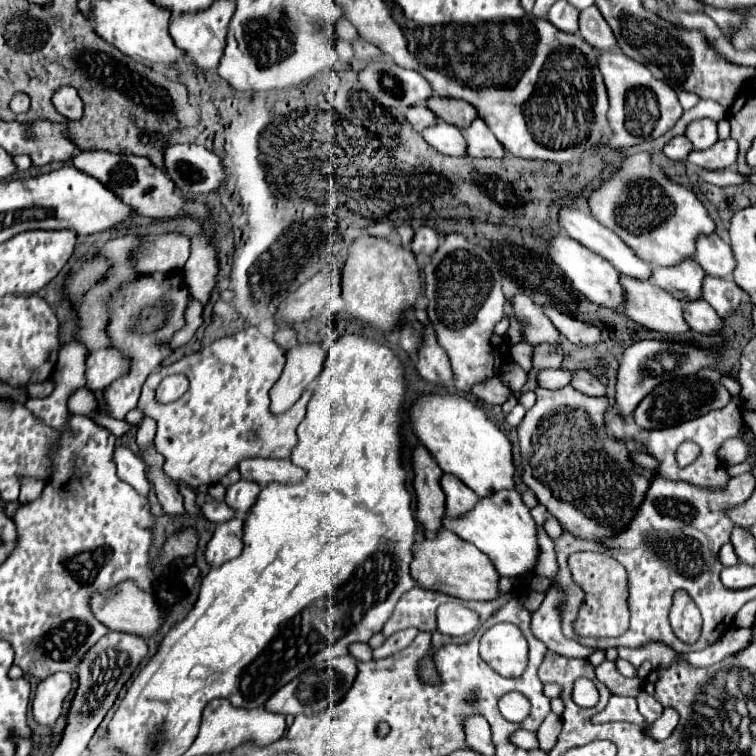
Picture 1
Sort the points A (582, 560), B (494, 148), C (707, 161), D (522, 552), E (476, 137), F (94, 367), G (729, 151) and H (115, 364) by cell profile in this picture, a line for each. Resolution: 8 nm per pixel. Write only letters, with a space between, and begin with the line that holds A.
A
B E
C G
D
F H

